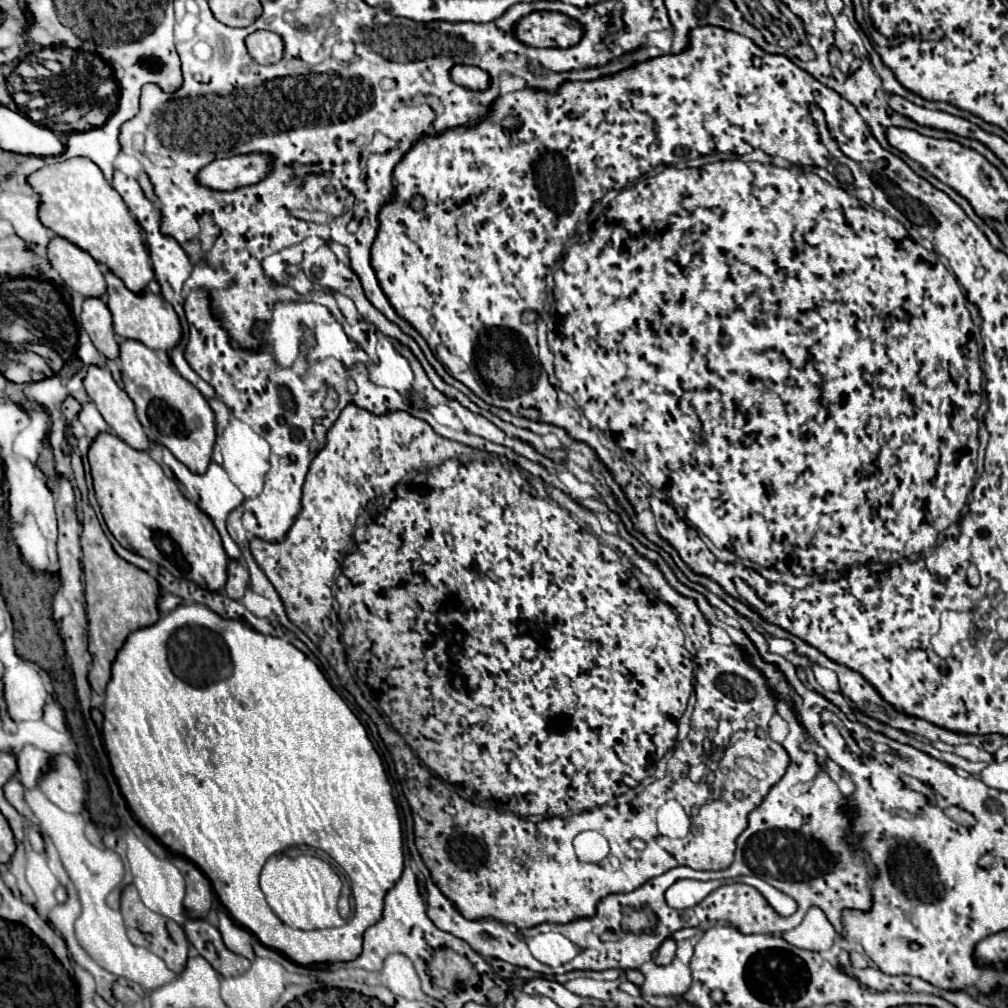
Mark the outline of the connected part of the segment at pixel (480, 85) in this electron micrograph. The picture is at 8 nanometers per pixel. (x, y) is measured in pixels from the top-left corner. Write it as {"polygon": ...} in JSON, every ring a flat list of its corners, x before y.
{"polygon":[[455,64,453,72,449,72,455,84,461,84,469,90,485,90,489,86,489,74,477,66,463,66]]}

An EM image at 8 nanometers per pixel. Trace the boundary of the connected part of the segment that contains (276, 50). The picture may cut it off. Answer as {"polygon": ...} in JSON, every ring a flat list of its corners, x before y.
{"polygon":[[253,32,245,38,245,46,257,64,275,64,283,56,283,40,273,32]]}

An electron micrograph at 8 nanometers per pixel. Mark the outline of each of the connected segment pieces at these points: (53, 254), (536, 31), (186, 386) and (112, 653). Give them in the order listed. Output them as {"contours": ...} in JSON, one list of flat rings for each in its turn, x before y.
{"contours":[[[55,236,47,246,47,258,51,268,59,272,61,280,69,288,81,292,83,296,99,298,105,294,107,286,101,266,79,246,61,236]],[[531,12,515,24,515,36,533,48,569,48,581,38,579,22,559,12]],[[137,340,119,342,119,362,123,388,133,400,137,418,149,440,167,446,191,472,203,474,211,462,215,444,215,416,205,396,177,370,165,364,151,348]],[[73,458,75,482,81,492,81,510,83,510,83,534,81,534,81,548,83,548,83,572,85,572,85,598,87,598,87,618,89,618,89,652,93,656,93,668,89,672,89,684,97,694,105,692,105,686,111,678,111,664,121,650,125,638,149,624,159,620,157,600,161,596,161,586,153,576,145,570,125,562,113,550,109,538,103,534,101,524,89,506,87,500,87,486,83,464,79,458]]]}

